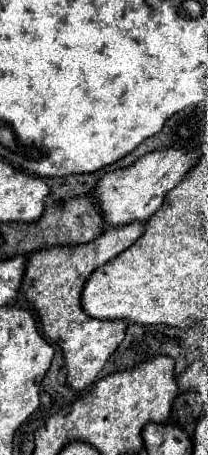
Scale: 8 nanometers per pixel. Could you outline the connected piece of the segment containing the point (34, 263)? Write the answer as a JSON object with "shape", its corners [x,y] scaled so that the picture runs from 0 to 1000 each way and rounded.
{"shape":[[[625,490],[606,499],[519,503],[490,516],[471,516],[462,530],[433,530],[413,538],[240,543],[135,565],[96,635],[125,662],[163,675],[183,701],[202,705],[202,723],[221,741],[250,754],[288,758],[317,807],[317,842],[356,859],[413,859],[423,851],[452,846],[462,824],[490,815],[519,785],[558,771],[558,763],[596,745],[596,723],[606,723],[606,710],[577,701],[538,701],[538,705],[433,701],[394,684],[385,640],[413,613],[481,582],[519,578],[596,547],[615,547],[683,516],[683,508],[692,508],[692,490]]]}

